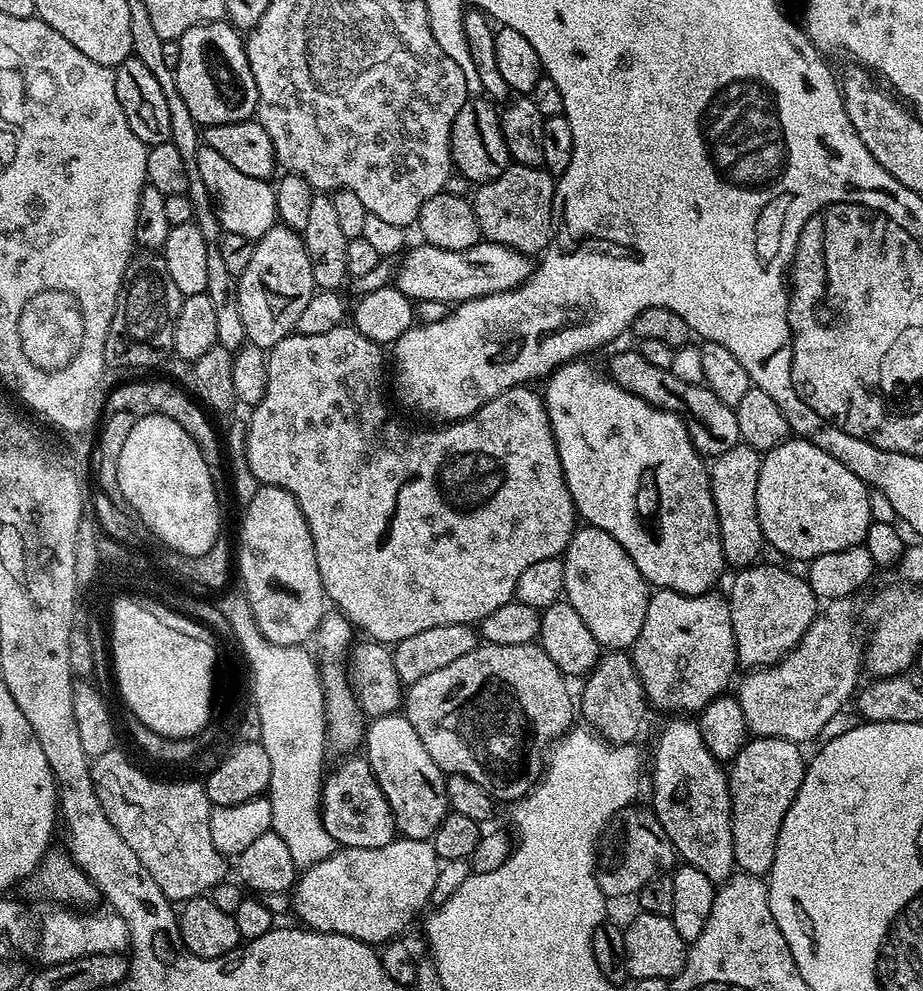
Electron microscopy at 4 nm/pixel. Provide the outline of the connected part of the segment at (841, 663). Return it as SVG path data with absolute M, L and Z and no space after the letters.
M851 599L831 601L825 607L828 609L825 612L823 609L817 615L816 621L809 626L804 637L778 663L743 673L745 676L740 680L740 689L735 689L734 695L740 703L742 718L746 720L746 726L753 737L782 738L801 746L807 745L807 740L815 741L822 726L834 714L844 710L853 699L861 683L860 672L862 673L866 648L862 643L861 633L860 636L856 633L856 624L852 621L852 603Z

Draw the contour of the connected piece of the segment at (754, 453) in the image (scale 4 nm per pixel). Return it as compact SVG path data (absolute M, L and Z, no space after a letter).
M738 443L726 454L711 461L708 477L714 498L714 510L718 514L718 530L722 538L722 554L733 569L749 568L761 559L766 543L762 526L758 522L758 474L762 453L746 443Z

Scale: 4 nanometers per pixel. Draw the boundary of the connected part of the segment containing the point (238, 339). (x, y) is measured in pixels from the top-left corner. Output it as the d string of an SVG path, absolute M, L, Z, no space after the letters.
M171 71L164 76L157 76L158 86L162 89L162 94L166 97L166 106L169 107L171 143L177 147L178 154L182 155L182 160L186 165L188 190L186 195L190 197L192 204L193 221L202 232L202 238L208 243L206 254L206 294L210 302L214 305L214 312L217 315L217 343L228 351L236 351L246 342L245 327L242 326L241 315L238 309L237 298L237 277L230 274L230 270L223 264L222 254L218 245L223 228L220 220L216 216L215 207L211 196L206 190L205 183L202 182L197 166L197 150L201 147L202 138L200 128L190 115L190 110L186 107L181 94L178 92L175 71Z

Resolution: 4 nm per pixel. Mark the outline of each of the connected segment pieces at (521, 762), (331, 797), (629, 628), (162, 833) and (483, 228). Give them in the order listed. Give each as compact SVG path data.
M481 643L470 654L450 662L450 666L442 666L442 670L434 670L434 674L426 674L426 678L407 685L402 712L441 772L462 774L470 782L478 782L493 801L515 802L540 783L550 749L573 727L574 692L567 683L564 673L550 662L550 654L539 643L522 646Z
M356 755L348 758L353 760L346 761L341 768L336 768L333 772L331 769L323 777L320 789L320 817L326 826L326 834L330 834L330 838L334 838L340 848L381 848L397 839L396 819L367 759L363 755Z
M591 526L577 527L572 533L568 548L563 554L564 562L564 594L563 599L574 610L578 610L582 622L586 622L590 634L600 643L604 650L628 650L642 634L642 622L646 622L646 606L650 595L650 585L646 577L634 566L630 554L622 550L622 546L606 530L598 530Z
M118 750L95 757L91 766L94 790L98 794L98 802L102 802L102 810L106 810L106 818L110 818L114 830L122 834L126 846L138 854L138 862L150 870L150 878L158 882L168 900L193 900L195 896L211 893L214 886L225 883L227 876L224 875L230 872L230 864L216 849L214 842L210 842L210 814L214 805L208 801L203 783L184 780L181 784L167 784L164 780L155 780L142 769L135 768Z
M509 163L507 170L475 189L472 209L478 218L481 237L485 241L513 248L535 257L547 248L554 227L554 194L556 180L543 167L531 168Z

